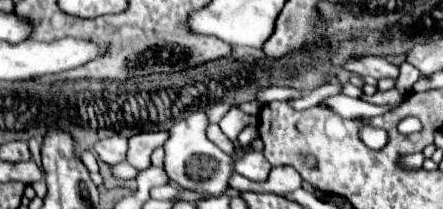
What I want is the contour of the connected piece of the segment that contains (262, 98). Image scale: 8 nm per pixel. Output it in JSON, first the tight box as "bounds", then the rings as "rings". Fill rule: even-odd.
{"bounds":[256,85,300,105],"rings":[[[274,85],[256,89],[256,101],[262,105],[276,99],[290,99],[290,97],[300,97],[300,91],[290,89],[290,87],[274,87]]]}

